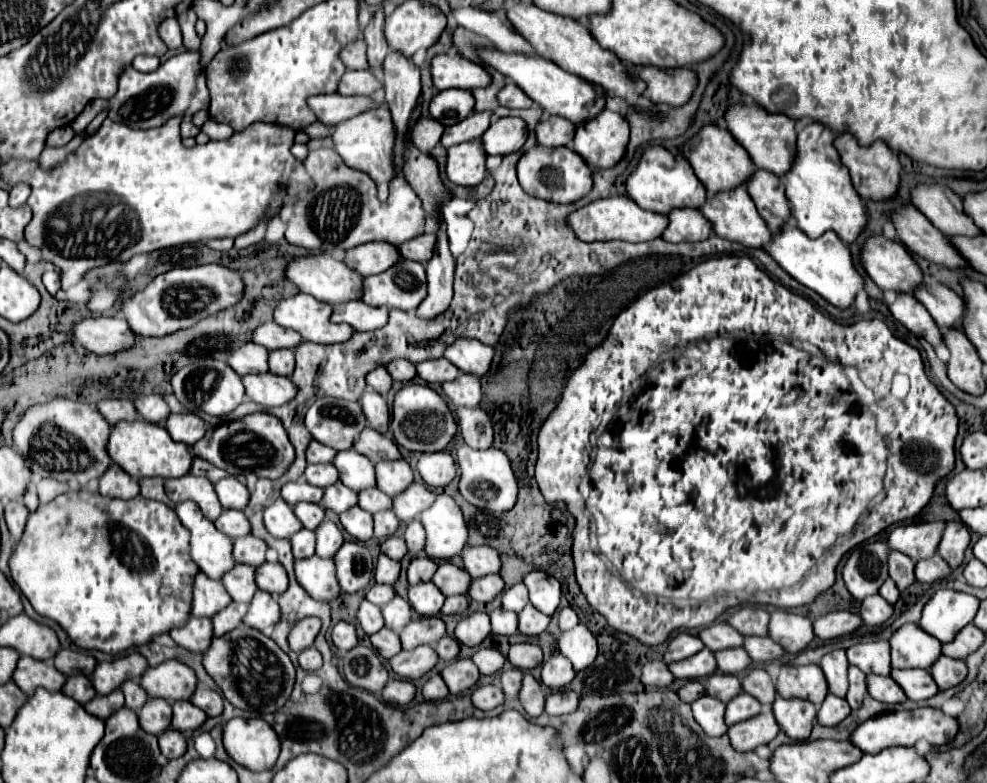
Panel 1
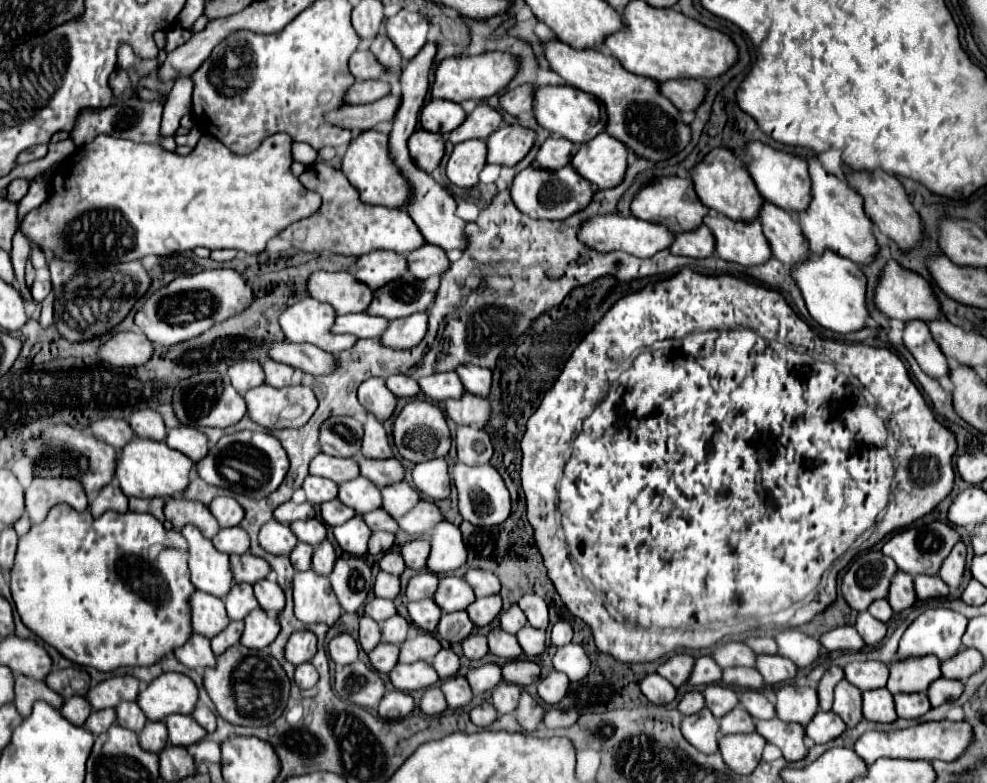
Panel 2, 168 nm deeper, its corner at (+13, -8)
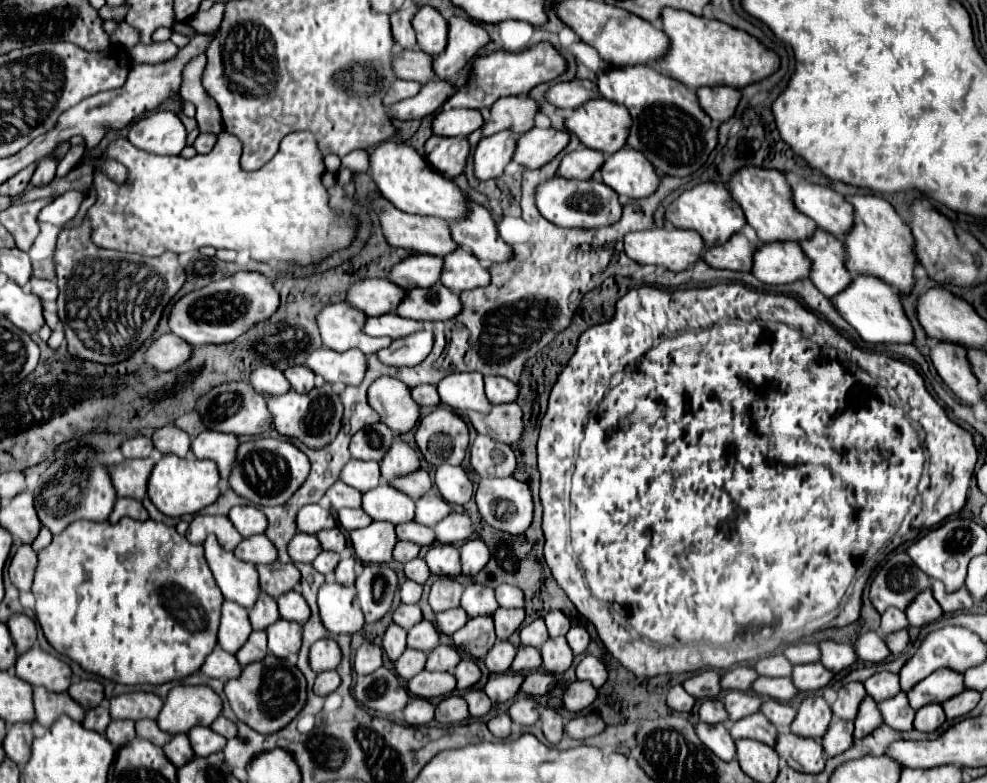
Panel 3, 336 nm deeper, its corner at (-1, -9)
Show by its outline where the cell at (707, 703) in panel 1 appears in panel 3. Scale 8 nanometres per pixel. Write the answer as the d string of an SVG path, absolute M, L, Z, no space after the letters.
M697 724L697 736L699 740L721 760L729 762L735 756L735 740L729 734L729 728L725 724Z

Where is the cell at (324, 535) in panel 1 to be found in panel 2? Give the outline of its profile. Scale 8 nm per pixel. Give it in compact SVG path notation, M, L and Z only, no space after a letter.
M323 541L321 545L315 547L315 553L313 553L313 571L319 573L319 575L329 575L333 565L337 561L337 553L333 549L333 545L329 541Z

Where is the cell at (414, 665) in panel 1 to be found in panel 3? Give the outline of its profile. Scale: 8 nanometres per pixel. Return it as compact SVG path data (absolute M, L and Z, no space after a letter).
M423 670L407 682L407 688L413 696L419 696L419 698L439 698L455 690L455 676L449 672Z

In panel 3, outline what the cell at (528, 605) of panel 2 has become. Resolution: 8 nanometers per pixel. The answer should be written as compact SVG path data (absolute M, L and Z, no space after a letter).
M559 610L547 612L547 614L543 616L543 620L545 620L545 624L547 624L547 630L549 630L549 636L551 636L551 638L553 638L553 636L563 636L563 634L567 634L567 630L571 628L569 618L567 618L563 612L559 612Z

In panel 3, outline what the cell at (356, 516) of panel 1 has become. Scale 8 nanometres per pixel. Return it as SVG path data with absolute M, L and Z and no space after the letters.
M371 522L365 528L349 532L355 554L363 562L389 562L393 546L397 542L395 526L391 522Z

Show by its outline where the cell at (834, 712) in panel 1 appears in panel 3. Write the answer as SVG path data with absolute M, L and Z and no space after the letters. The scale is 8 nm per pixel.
M835 718L827 730L827 734L821 738L823 750L827 756L835 756L845 752L853 744L853 722L845 722Z

